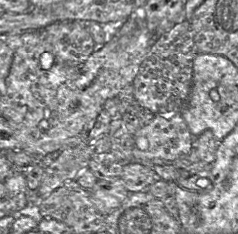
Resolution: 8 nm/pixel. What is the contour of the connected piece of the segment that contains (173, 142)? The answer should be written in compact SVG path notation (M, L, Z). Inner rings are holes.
M157 114L134 134L134 162L149 166L153 160L174 162L192 150L193 138L182 114Z

